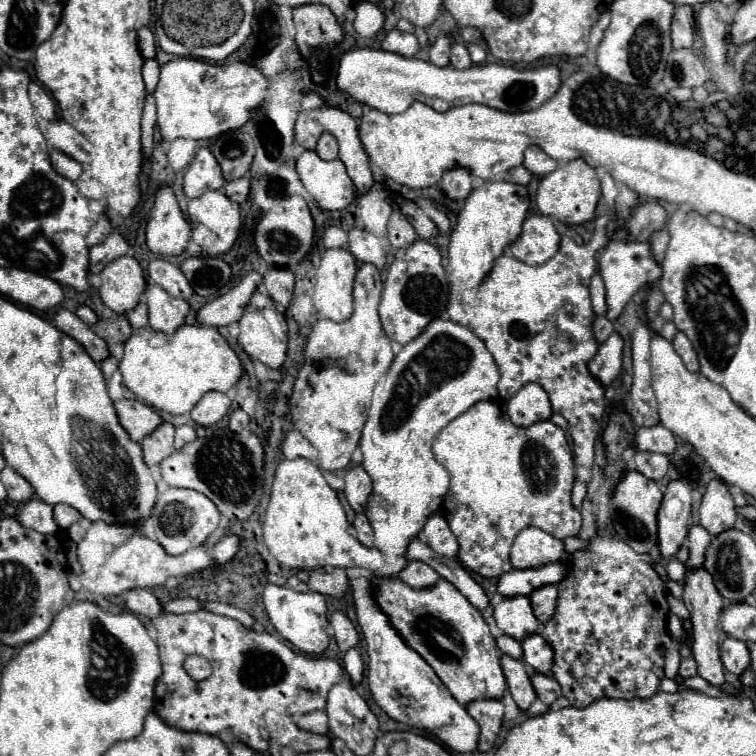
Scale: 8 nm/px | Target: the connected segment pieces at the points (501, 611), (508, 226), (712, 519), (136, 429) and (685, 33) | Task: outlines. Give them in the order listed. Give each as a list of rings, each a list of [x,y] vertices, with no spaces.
[[[517,595],[517,597],[507,597],[495,607],[495,621],[499,629],[513,637],[515,641],[523,641],[529,635],[535,635],[539,629],[539,621],[535,619],[529,597],[527,595]]]
[[[485,181],[469,193],[459,215],[457,225],[449,235],[449,261],[451,281],[459,281],[465,287],[477,285],[491,269],[497,255],[519,235],[521,223],[529,211],[529,191],[525,185],[509,181]]]
[[[713,479],[707,485],[707,493],[699,505],[699,521],[701,527],[711,535],[719,535],[727,529],[731,529],[737,521],[735,503],[725,489],[725,483],[719,479]]]
[[[119,399],[113,403],[113,407],[117,413],[119,425],[127,431],[127,435],[133,441],[141,441],[161,421],[157,411],[139,399]]]
[[[679,5],[673,11],[671,43],[673,43],[673,49],[691,47],[693,43],[693,11],[687,5]]]

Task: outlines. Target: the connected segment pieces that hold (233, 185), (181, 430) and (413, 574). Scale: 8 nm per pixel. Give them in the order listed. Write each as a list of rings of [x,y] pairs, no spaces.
[[[249,175],[237,179],[237,181],[229,181],[225,185],[225,193],[227,197],[233,201],[233,203],[245,203],[249,199],[249,191],[251,191],[251,181],[249,181]]]
[[[179,425],[175,433],[175,445],[185,445],[195,439],[195,429],[191,425]]]
[[[407,561],[407,565],[397,573],[397,577],[411,587],[427,587],[439,579],[439,573],[423,561]]]

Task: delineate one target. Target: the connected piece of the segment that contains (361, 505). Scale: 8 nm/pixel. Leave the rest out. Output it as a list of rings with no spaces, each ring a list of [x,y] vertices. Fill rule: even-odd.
[[[355,465],[345,475],[345,497],[349,505],[359,513],[365,511],[367,497],[371,493],[371,477],[361,465]]]

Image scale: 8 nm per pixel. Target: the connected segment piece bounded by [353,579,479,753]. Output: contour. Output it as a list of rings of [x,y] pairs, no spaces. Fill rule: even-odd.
[[[353,581],[355,591],[355,607],[357,607],[357,621],[361,625],[361,633],[367,643],[369,655],[369,689],[373,699],[379,707],[393,719],[417,727],[425,727],[439,735],[439,739],[453,751],[477,751],[479,743],[479,725],[467,713],[463,705],[459,705],[449,689],[439,681],[435,671],[417,655],[413,653],[393,631],[385,615],[373,605],[371,585],[369,581]]]

